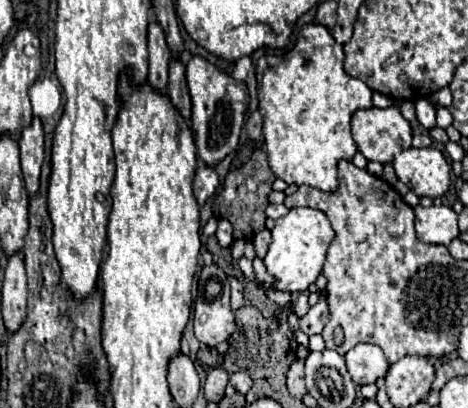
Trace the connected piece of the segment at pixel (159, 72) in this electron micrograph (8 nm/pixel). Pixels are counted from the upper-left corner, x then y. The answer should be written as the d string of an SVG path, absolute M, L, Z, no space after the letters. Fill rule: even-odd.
M157 20L149 24L149 82L159 90L167 92L167 64L171 60L171 50L165 42L163 28Z

